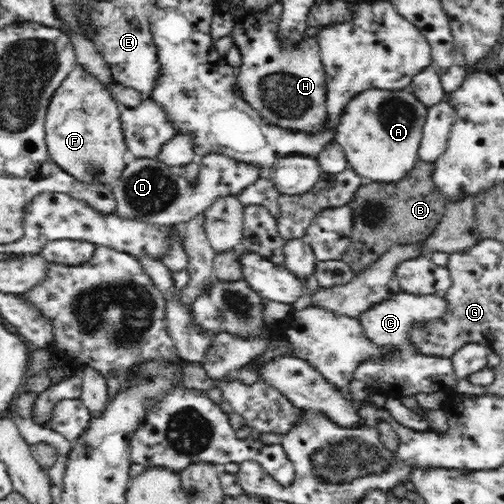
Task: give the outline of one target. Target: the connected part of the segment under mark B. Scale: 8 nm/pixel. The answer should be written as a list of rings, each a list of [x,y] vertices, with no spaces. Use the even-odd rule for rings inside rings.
[[[418,162],[403,179],[396,182],[374,182],[360,185],[349,203],[353,213],[351,244],[342,256],[358,274],[372,262],[389,252],[392,246],[426,241],[445,213],[447,196],[433,181],[433,162]]]

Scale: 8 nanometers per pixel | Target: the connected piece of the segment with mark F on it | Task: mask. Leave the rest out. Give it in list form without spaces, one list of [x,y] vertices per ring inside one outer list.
[[[81,65],[68,74],[60,84],[60,88],[54,90],[56,94],[50,98],[46,110],[44,128],[45,143],[49,157],[64,172],[72,175],[76,180],[86,184],[114,184],[120,178],[121,172],[127,165],[124,162],[124,136],[120,128],[120,113],[118,112],[117,101],[108,90],[91,73],[88,73]]]

